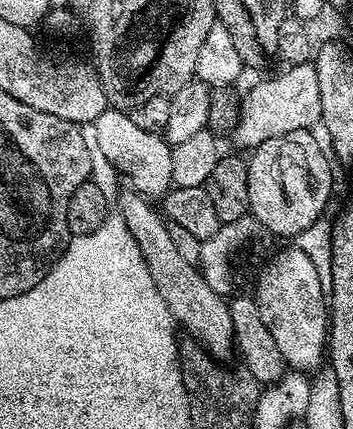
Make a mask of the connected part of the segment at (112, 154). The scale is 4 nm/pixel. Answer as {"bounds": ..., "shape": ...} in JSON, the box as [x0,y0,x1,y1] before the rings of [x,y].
{"bounds":[92,108,173,197],"shape":[[[107,108],[93,123],[92,138],[101,154],[131,182],[139,195],[161,197],[173,185],[173,154],[170,143],[161,133],[143,130],[123,109]]]}

